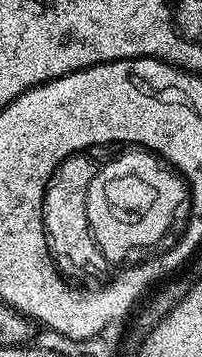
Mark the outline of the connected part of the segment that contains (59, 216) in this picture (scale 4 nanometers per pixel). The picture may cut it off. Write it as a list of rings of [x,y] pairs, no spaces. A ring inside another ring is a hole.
[[[82,153],[61,160],[61,164],[49,180],[46,196],[43,198],[44,241],[53,248],[59,262],[67,270],[75,270],[79,266],[85,266],[87,260],[95,260],[95,250],[93,250],[93,244],[89,240],[85,226],[88,223],[86,196],[90,182],[96,174],[97,166],[87,157],[86,153]]]

